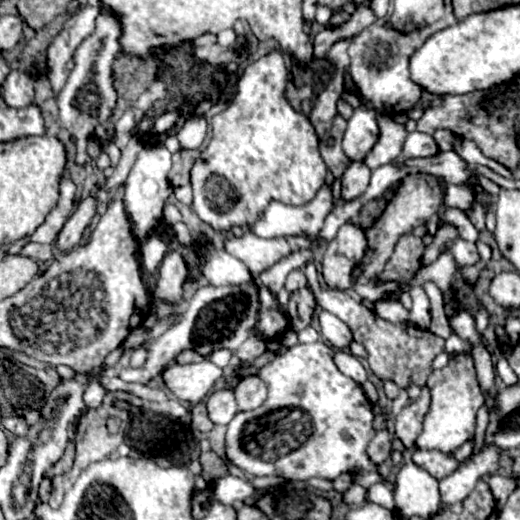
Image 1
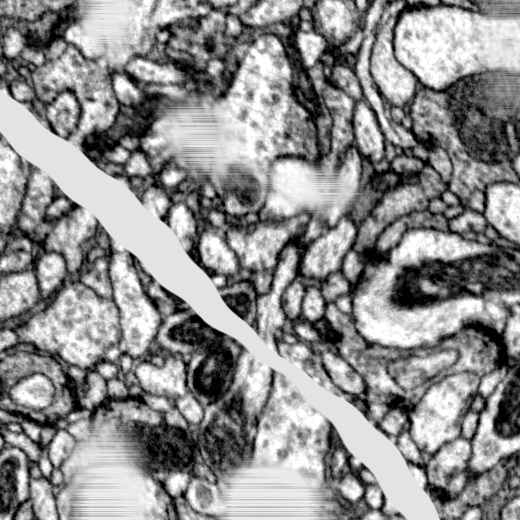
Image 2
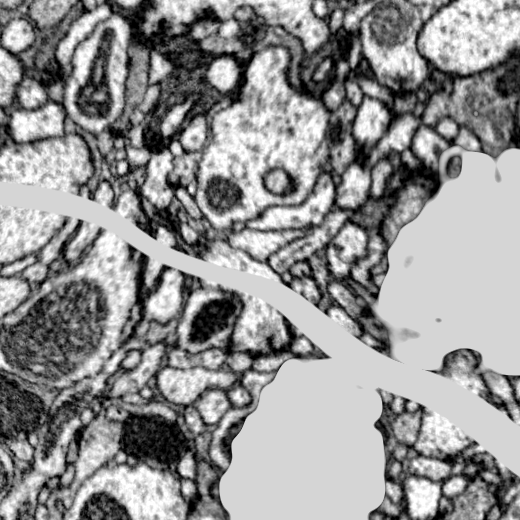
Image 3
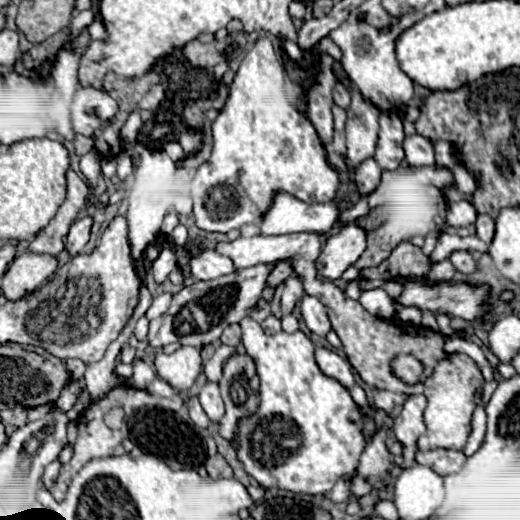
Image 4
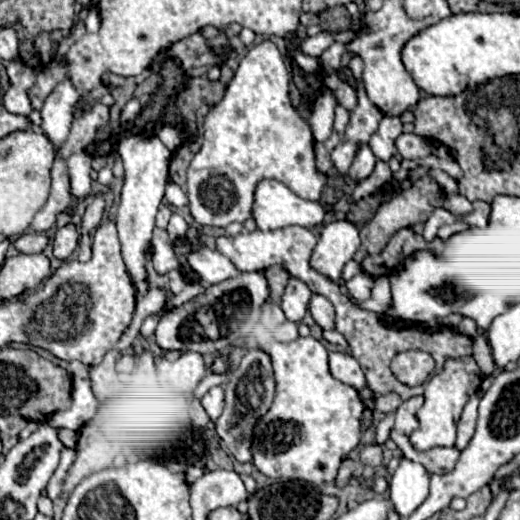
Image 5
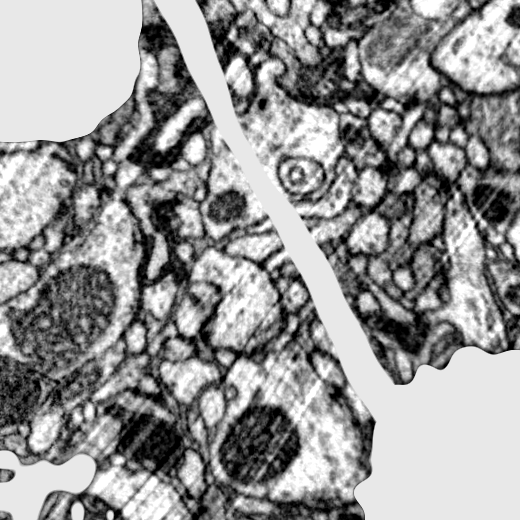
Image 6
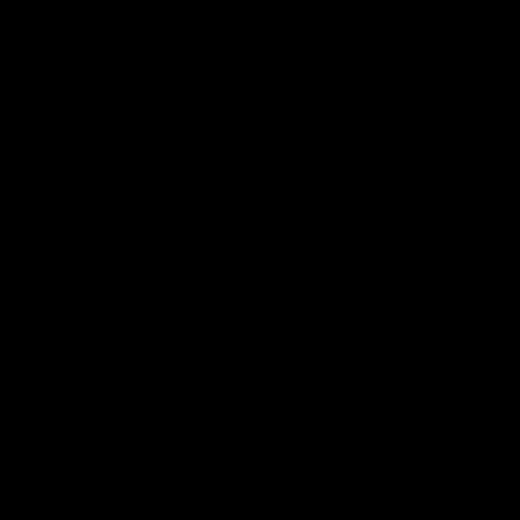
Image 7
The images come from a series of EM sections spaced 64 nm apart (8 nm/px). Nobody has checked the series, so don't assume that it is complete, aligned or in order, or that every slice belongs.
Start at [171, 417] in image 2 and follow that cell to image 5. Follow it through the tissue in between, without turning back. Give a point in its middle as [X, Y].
[197, 411]

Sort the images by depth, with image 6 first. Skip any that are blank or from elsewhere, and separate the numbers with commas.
6, 3, 1, 4, 5, 2

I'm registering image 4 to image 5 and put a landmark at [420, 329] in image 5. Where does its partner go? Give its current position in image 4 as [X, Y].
[411, 332]

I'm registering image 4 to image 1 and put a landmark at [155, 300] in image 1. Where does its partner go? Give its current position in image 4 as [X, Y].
[148, 293]

